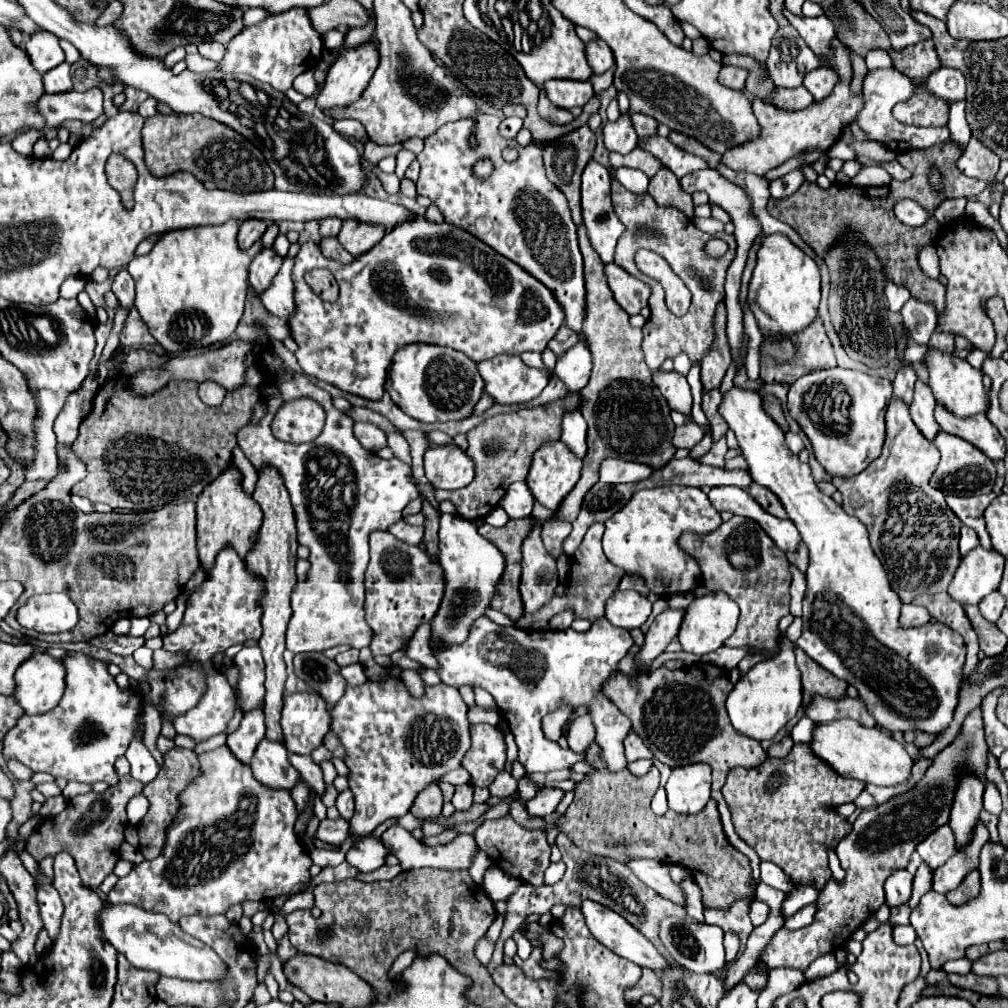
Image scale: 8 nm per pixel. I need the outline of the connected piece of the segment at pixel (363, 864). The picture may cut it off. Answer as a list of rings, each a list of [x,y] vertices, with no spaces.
[[[363,838],[347,850],[347,862],[361,872],[371,872],[383,866],[387,850],[383,848],[379,838]]]

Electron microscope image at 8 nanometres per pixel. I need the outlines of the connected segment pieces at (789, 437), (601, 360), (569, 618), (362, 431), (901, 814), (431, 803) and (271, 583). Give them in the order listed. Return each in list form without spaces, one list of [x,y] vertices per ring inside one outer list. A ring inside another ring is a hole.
[[[788,431],[785,434],[785,443],[787,444],[788,448],[793,452],[793,454],[797,455],[800,451],[801,448],[804,448],[804,442],[802,438],[799,438],[799,435]]]
[[[579,228],[579,246],[585,260],[585,322],[583,334],[587,336],[589,350],[593,354],[593,372],[589,384],[581,390],[583,406],[581,412],[589,424],[589,452],[587,460],[583,460],[581,480],[571,490],[571,496],[563,500],[563,508],[559,508],[559,516],[573,522],[579,514],[583,496],[587,490],[599,480],[599,466],[605,458],[617,456],[631,462],[649,464],[651,468],[663,468],[669,460],[673,460],[677,448],[673,446],[675,424],[671,420],[671,410],[655,388],[651,380],[651,370],[643,360],[643,352],[639,352],[639,344],[643,334],[639,328],[629,324],[627,312],[615,304],[611,290],[607,288],[607,278],[603,272],[603,262],[599,254],[591,248],[585,228]]]
[[[569,610],[565,612],[559,612],[555,618],[549,620],[549,627],[551,630],[565,630],[571,627],[572,622],[575,620],[575,614]]]
[[[355,422],[355,436],[369,452],[377,452],[387,446],[387,434],[369,422]]]
[[[977,708],[965,718],[957,740],[953,740],[939,756],[935,756],[935,762],[927,770],[925,778],[917,782],[911,792],[905,792],[857,816],[851,832],[837,844],[841,868],[847,872],[845,880],[835,882],[835,878],[831,878],[817,898],[815,920],[809,926],[793,932],[781,928],[759,960],[763,960],[769,968],[787,966],[805,972],[815,958],[839,950],[841,944],[845,946],[851,940],[853,932],[859,930],[863,922],[873,916],[885,902],[883,884],[891,876],[891,872],[907,868],[917,844],[923,842],[939,826],[949,822],[949,804],[955,794],[957,770],[969,768],[983,780],[983,764],[987,764],[987,744],[983,738],[981,712]]]
[[[431,784],[431,788],[423,790],[419,794],[419,800],[415,800],[415,806],[411,806],[411,814],[417,818],[437,818],[443,808],[443,796],[437,784]]]
[[[263,466],[257,472],[257,484],[253,498],[259,502],[263,510],[263,524],[257,532],[257,540],[253,548],[247,554],[247,566],[263,576],[267,596],[263,598],[263,636],[259,638],[259,648],[265,658],[265,724],[267,724],[267,738],[269,740],[279,740],[283,742],[283,734],[279,728],[279,716],[281,716],[281,706],[283,706],[283,684],[285,684],[285,662],[283,662],[283,652],[285,652],[285,628],[291,618],[291,592],[297,584],[297,574],[295,574],[295,564],[297,564],[297,528],[295,528],[295,512],[291,508],[289,492],[283,484],[283,478],[279,472],[275,472],[273,466]]]

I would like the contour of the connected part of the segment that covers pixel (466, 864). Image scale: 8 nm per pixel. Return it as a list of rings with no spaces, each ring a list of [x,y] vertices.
[[[395,825],[383,832],[381,836],[383,844],[387,850],[399,858],[403,870],[411,868],[437,868],[437,870],[469,870],[473,864],[475,854],[479,852],[479,846],[471,834],[459,834],[453,842],[449,844],[437,844],[437,846],[427,846],[421,840],[415,840],[412,834],[399,825]]]

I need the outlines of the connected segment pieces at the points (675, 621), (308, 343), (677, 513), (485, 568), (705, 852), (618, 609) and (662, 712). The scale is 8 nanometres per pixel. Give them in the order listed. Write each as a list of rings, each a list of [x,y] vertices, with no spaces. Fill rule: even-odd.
[[[667,608],[659,616],[655,616],[653,624],[649,626],[649,632],[645,634],[645,644],[637,656],[637,664],[649,666],[665,650],[665,646],[677,636],[679,626],[683,622],[683,614],[683,608]]]
[[[413,218],[411,222],[395,226],[371,252],[367,252],[367,256],[361,256],[351,264],[327,260],[317,244],[303,242],[295,258],[293,282],[297,312],[291,316],[289,326],[293,340],[299,344],[295,356],[301,370],[311,378],[335,384],[337,388],[367,400],[381,398],[391,358],[405,344],[425,342],[449,346],[479,362],[503,352],[543,352],[565,320],[555,294],[519,264],[497,254],[491,246],[465,230],[447,222],[435,224],[427,218]],[[313,268],[327,268],[335,276],[339,284],[339,298],[335,302],[321,300],[305,282],[305,272]]]
[[[657,486],[635,492],[635,496],[607,520],[603,550],[615,566],[627,574],[641,576],[651,592],[667,598],[679,592],[693,592],[703,586],[701,566],[697,558],[681,548],[681,534],[693,532],[703,536],[715,532],[719,526],[721,514],[711,506],[707,494],[701,488]]]
[[[441,514],[439,550],[439,564],[445,574],[445,596],[439,612],[431,622],[433,638],[449,644],[453,644],[453,640],[463,642],[467,638],[471,620],[485,614],[489,598],[495,592],[495,584],[503,574],[505,560],[503,554],[491,542],[479,536],[475,524],[467,522],[459,514]]]
[[[591,744],[587,752],[591,752],[591,760],[587,762],[599,768],[599,772],[589,774],[587,780],[577,784],[575,800],[557,820],[557,828],[569,836],[575,846],[619,862],[631,858],[653,858],[697,870],[691,872],[691,876],[695,876],[695,882],[701,888],[705,908],[725,910],[741,898],[755,900],[749,860],[725,838],[717,802],[713,798],[699,816],[683,816],[677,812],[657,816],[651,810],[651,798],[660,784],[660,772],[655,766],[651,766],[645,776],[633,776],[629,770],[611,772],[605,768],[603,760],[595,756],[595,744]]]
[[[617,590],[605,604],[605,618],[625,630],[641,628],[651,614],[651,602],[635,590]]]
[[[695,662],[679,670],[661,666],[655,672],[637,676],[617,672],[603,686],[603,692],[631,720],[633,730],[659,762],[671,768],[707,762],[713,770],[713,790],[721,790],[731,768],[757,768],[767,760],[767,752],[757,740],[739,736],[739,732],[731,728],[725,712],[725,698],[731,688],[733,684],[723,668]]]

